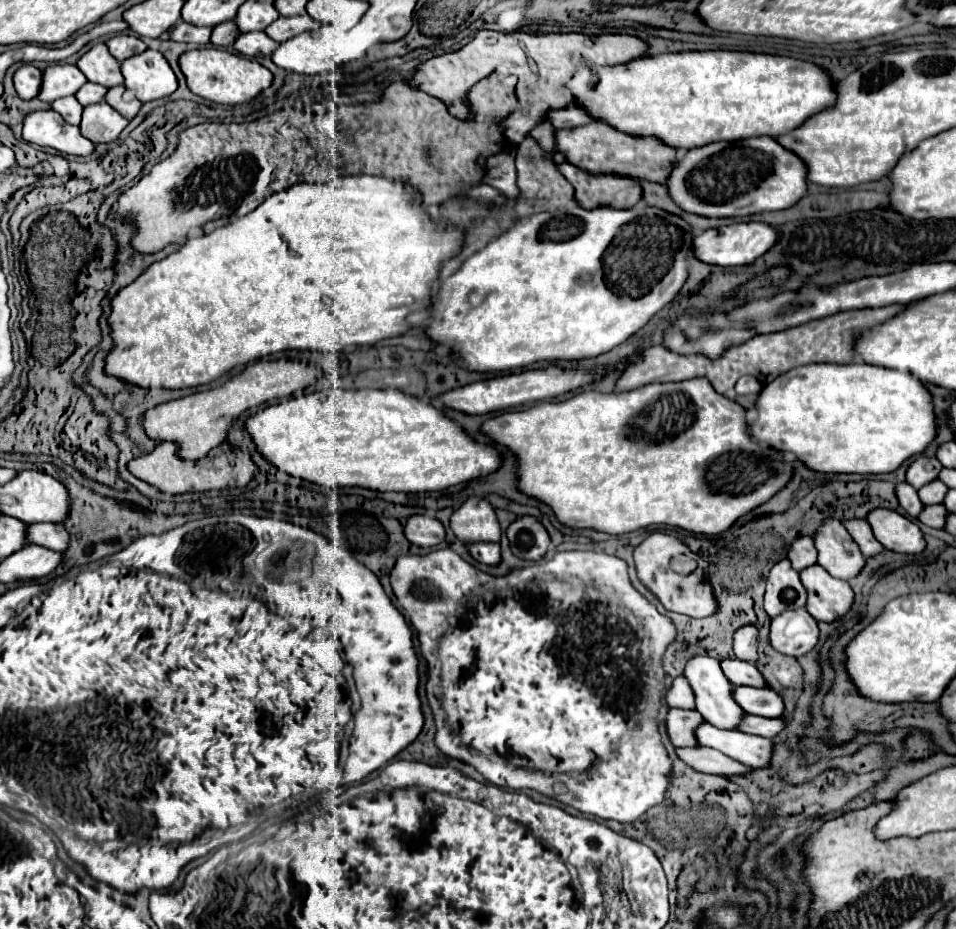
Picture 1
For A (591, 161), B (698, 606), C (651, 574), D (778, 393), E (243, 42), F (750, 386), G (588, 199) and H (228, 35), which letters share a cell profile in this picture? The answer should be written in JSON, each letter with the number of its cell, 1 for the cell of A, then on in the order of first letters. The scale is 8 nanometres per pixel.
{"A":1,"B":2,"C":2,"D":3,"E":4,"F":5,"G":6,"H":7}

